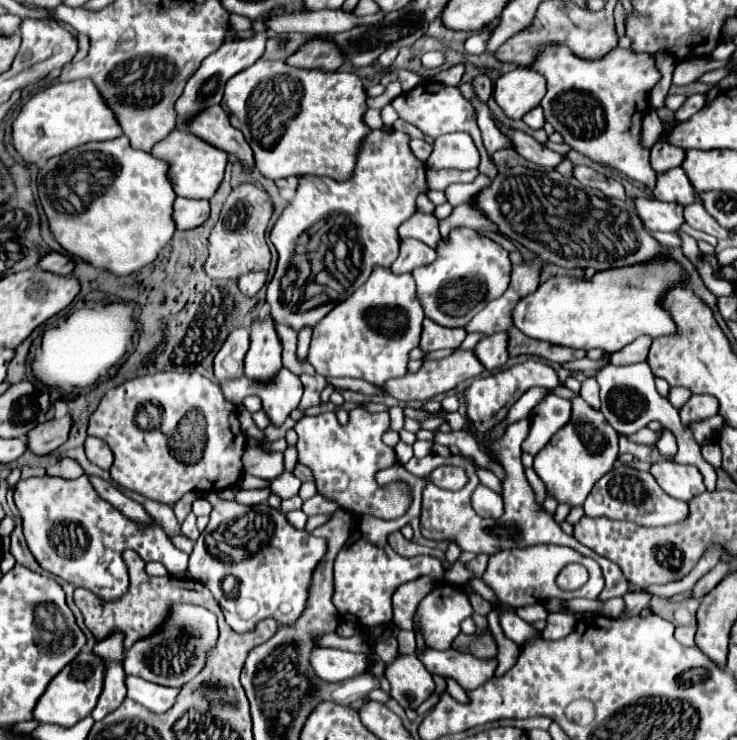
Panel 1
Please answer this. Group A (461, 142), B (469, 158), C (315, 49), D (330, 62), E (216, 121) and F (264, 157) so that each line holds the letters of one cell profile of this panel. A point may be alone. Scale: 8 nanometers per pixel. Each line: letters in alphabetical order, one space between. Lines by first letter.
A B
C D
E
F

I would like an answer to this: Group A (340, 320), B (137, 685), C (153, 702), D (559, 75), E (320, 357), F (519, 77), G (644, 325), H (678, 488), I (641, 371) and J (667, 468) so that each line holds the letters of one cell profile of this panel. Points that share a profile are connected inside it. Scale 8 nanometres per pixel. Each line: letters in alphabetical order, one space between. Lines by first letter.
A E
B C
D
F
G
H J
I

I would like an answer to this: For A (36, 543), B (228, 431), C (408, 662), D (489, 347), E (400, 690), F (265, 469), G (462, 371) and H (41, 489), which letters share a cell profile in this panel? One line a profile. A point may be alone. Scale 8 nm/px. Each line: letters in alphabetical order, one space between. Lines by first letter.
A H
B
C E
D
F
G

